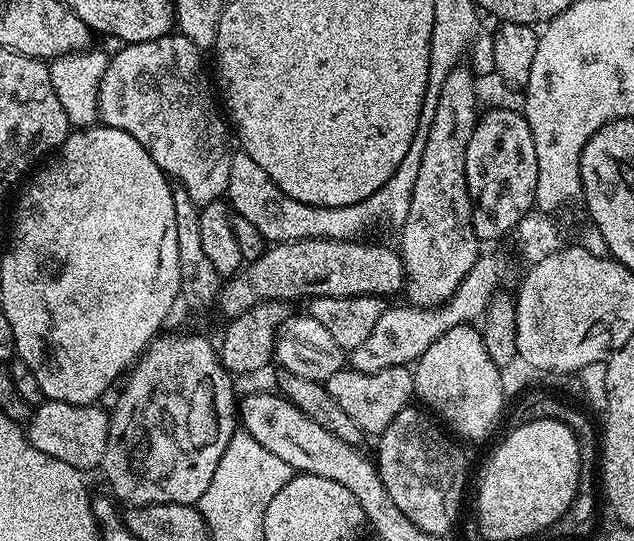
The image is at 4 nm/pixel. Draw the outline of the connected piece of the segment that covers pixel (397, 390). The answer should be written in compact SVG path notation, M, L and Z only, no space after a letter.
M404 365L387 367L374 373L360 373L351 367L344 367L323 384L331 399L335 399L339 407L343 407L345 414L355 419L355 423L365 435L380 435L387 423L391 423L391 419L395 419L395 415L407 408L412 402L409 400L414 400L415 397L414 374Z

